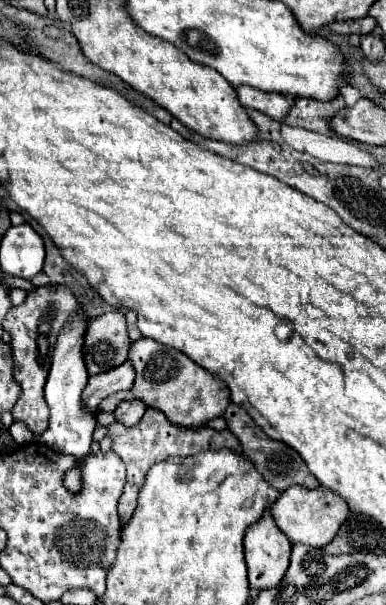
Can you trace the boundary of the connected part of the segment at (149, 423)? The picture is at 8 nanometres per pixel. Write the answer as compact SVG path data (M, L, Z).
M148 408L146 414L142 416L142 420L136 426L124 426L124 424L112 424L108 434L112 436L112 450L124 460L126 468L128 468L128 480L124 486L124 492L120 496L118 502L118 514L120 514L120 522L128 524L134 508L136 508L136 498L140 492L140 486L144 482L146 472L150 470L150 466L154 462L160 462L168 456L190 456L190 454L198 454L202 450L234 450L236 454L242 452L242 446L238 442L238 438L230 432L230 430L222 430L216 432L212 428L198 428L198 430L182 430L174 424L170 424L164 414L156 408Z

